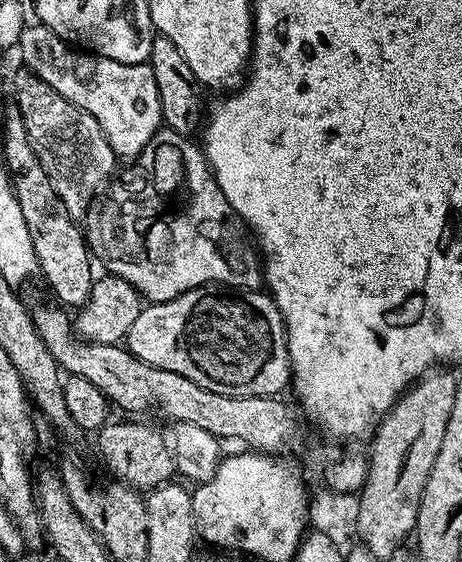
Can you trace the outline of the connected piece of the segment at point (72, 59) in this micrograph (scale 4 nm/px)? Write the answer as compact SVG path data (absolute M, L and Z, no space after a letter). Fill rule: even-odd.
M29 25L22 31L20 51L21 59L25 62L22 64L28 70L34 71L40 79L47 81L47 85L51 85L51 89L55 89L63 97L67 97L67 101L79 105L79 109L91 113L91 117L99 121L99 129L103 129L114 155L135 157L149 144L151 137L155 137L155 133L161 130L163 120L159 105L159 85L155 85L155 73L151 73L148 63L127 65L123 61L111 61L102 55L78 53L51 29L40 25Z

